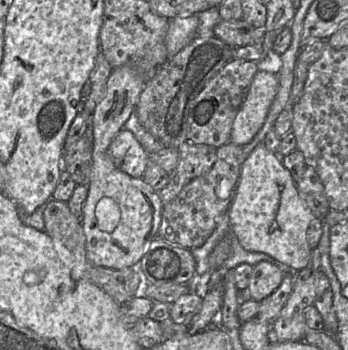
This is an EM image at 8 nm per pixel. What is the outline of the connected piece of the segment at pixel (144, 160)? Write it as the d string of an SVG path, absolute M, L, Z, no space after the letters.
M125 128L113 138L109 154L115 167L133 178L142 178L149 163L149 154L134 134Z

